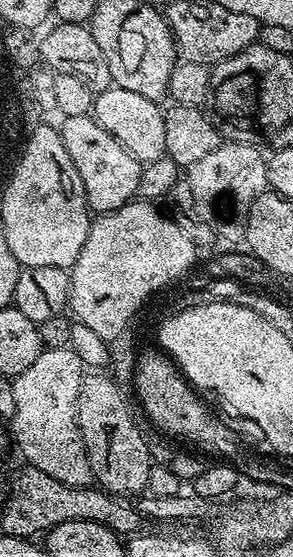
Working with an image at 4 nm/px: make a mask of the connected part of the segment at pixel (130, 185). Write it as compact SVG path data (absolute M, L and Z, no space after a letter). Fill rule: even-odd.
M91 114L63 117L59 122L61 123L58 124L60 141L62 146L66 146L66 154L70 154L70 162L74 162L74 170L78 170L78 178L82 178L87 207L92 207L93 213L103 214L118 210L129 203L140 190L141 161L136 160L134 154L130 154L130 150L126 150L126 146L122 146L122 142L118 142L118 138L114 138L114 134L110 134L110 130L103 128Z

